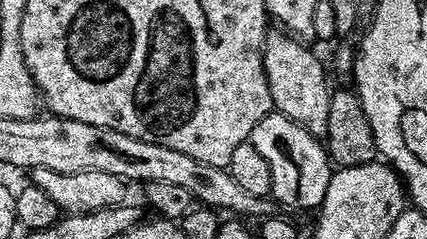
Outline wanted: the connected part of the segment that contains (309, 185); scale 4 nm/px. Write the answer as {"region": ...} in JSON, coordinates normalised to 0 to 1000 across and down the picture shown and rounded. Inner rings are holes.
{"region":[[[644,464],[628,473],[600,519],[585,586],[595,615],[604,615],[623,682],[632,682],[635,820],[674,874],[747,879],[782,720],[766,619],[731,573],[726,548]]]}

